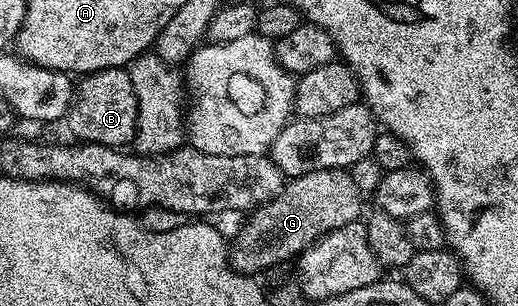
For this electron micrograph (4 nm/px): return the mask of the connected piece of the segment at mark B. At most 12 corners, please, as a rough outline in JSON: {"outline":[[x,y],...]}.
{"outline":[[127,67],[79,77],[66,117],[77,141],[123,149],[138,98]]}

